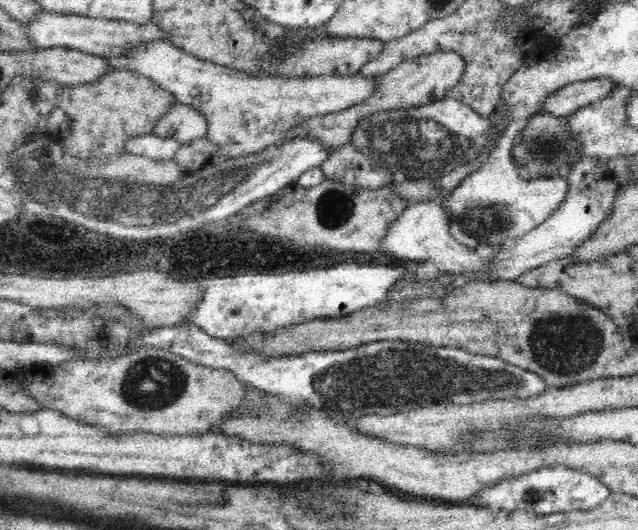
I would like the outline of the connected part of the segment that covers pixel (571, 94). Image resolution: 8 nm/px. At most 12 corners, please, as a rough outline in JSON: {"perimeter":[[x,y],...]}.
{"perimeter":[[608,78],[568,84],[538,112],[566,117],[604,100],[616,85]]}

